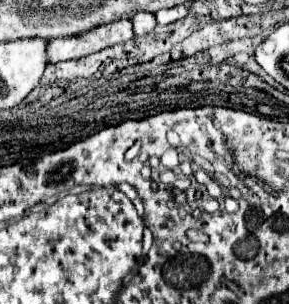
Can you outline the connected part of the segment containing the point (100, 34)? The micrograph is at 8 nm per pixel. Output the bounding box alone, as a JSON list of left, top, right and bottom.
[47,19,133,63]

